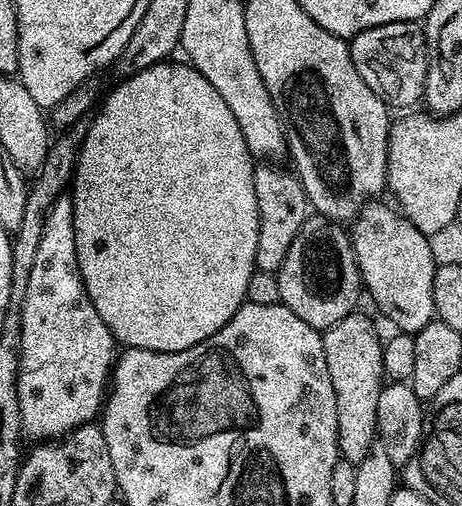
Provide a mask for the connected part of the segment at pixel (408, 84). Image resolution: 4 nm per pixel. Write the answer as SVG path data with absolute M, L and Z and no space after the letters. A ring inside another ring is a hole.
M412 21L387 23L368 28L350 41L352 61L359 76L375 90L377 96L390 105L412 107L422 99L425 91L426 62L424 31Z

